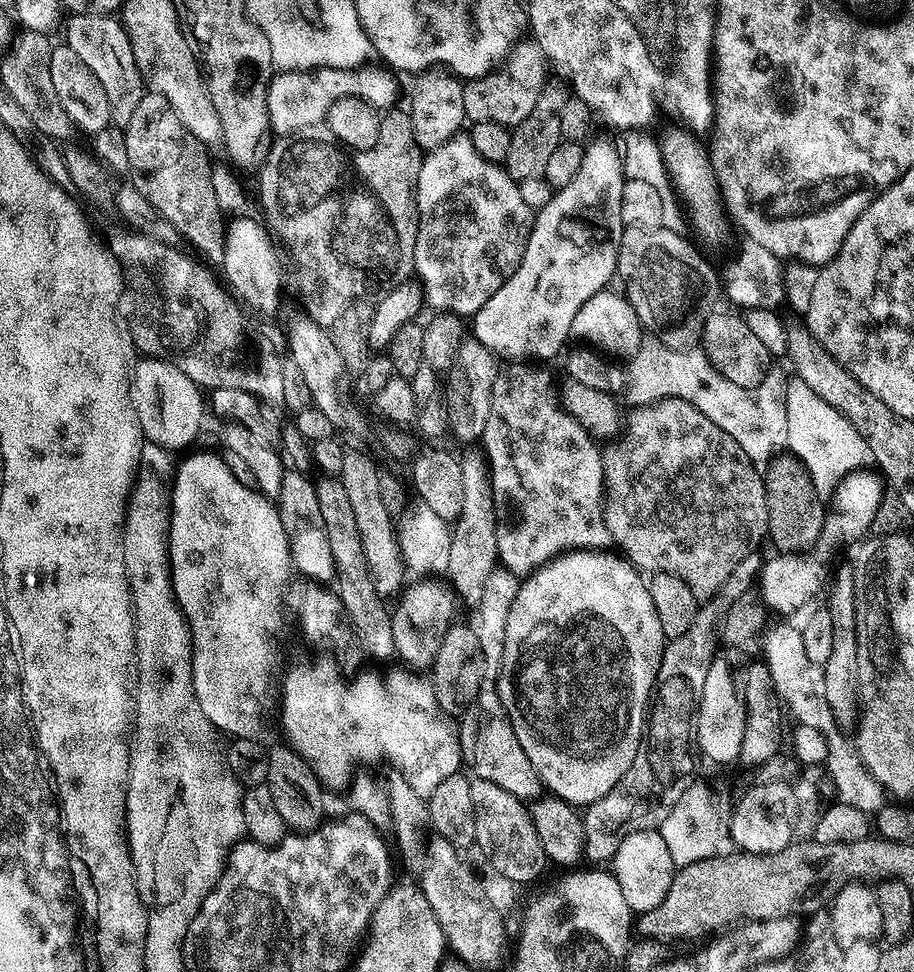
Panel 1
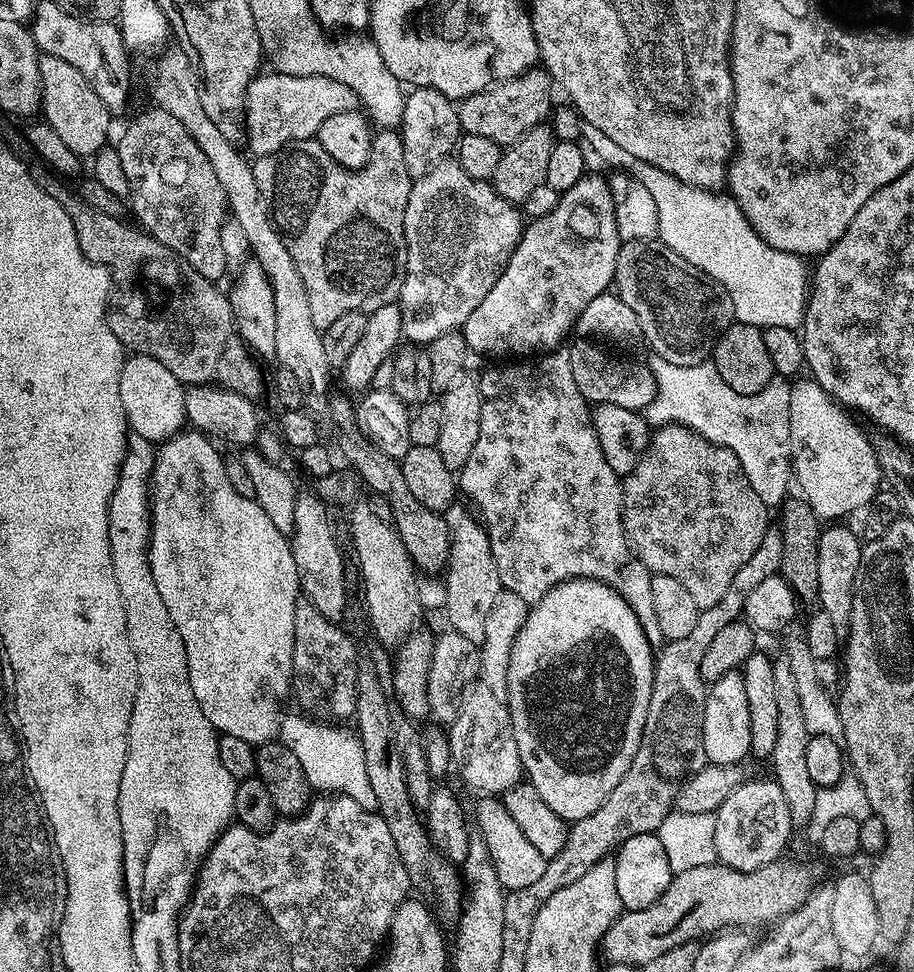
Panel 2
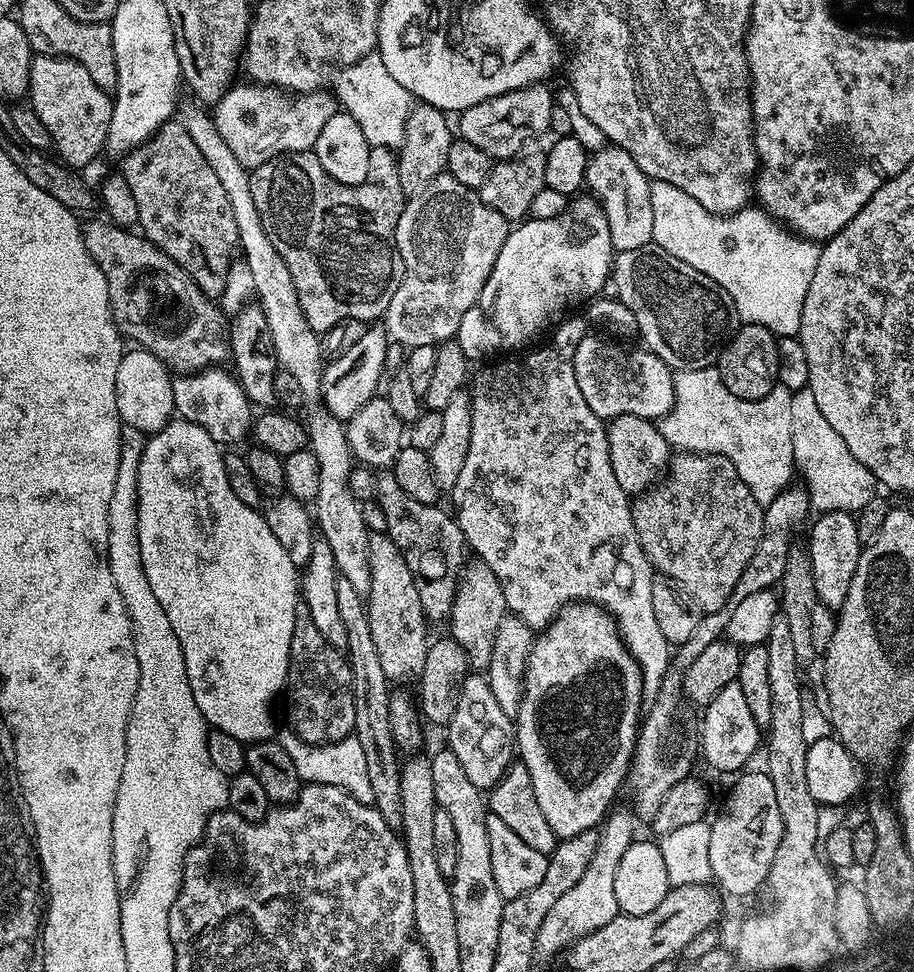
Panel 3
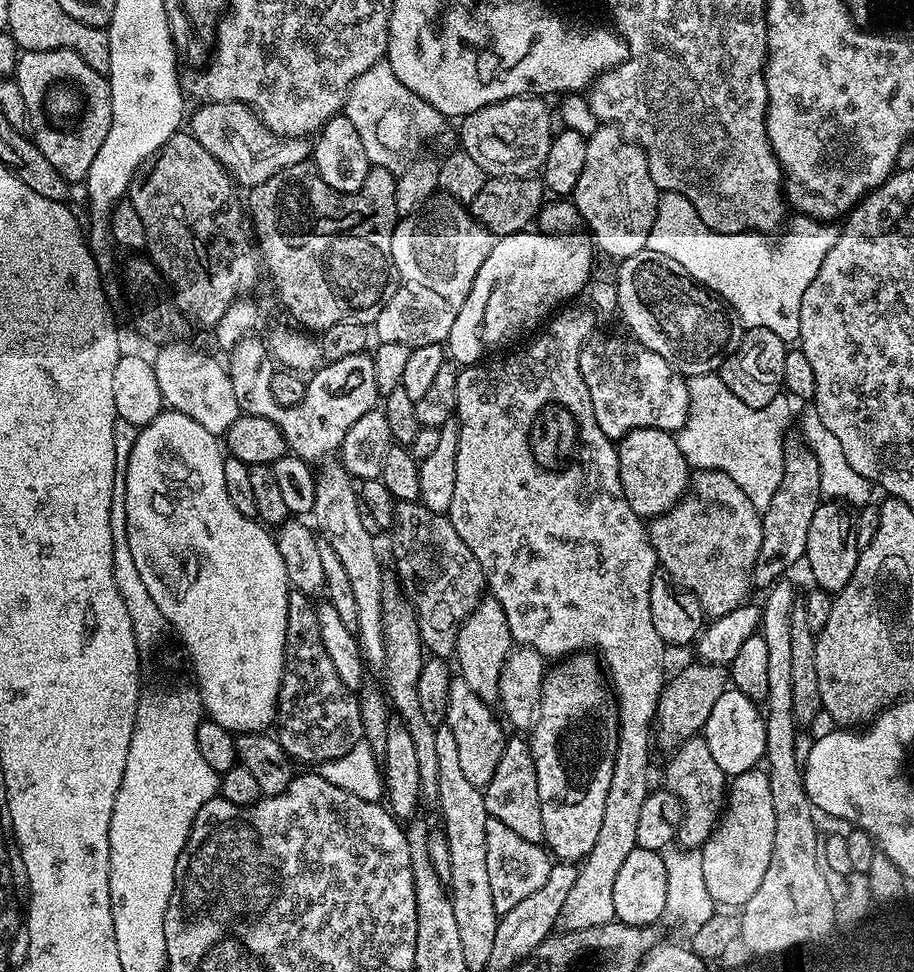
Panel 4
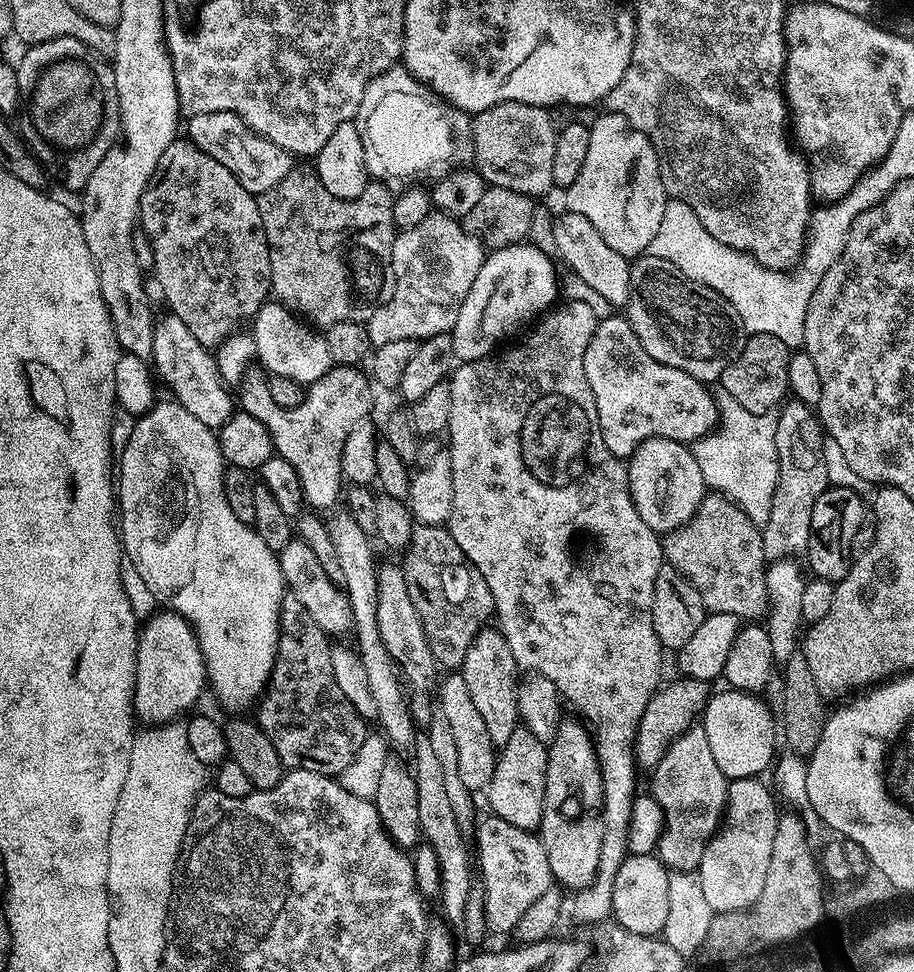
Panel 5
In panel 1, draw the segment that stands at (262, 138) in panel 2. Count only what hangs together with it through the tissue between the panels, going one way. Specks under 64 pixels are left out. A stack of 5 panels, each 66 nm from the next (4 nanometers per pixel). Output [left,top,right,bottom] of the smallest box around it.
[265,66,400,136]

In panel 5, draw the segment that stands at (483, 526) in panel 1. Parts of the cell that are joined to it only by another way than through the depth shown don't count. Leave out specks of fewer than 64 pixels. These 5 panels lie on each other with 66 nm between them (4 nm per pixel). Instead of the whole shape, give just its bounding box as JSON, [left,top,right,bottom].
[458,627,518,746]

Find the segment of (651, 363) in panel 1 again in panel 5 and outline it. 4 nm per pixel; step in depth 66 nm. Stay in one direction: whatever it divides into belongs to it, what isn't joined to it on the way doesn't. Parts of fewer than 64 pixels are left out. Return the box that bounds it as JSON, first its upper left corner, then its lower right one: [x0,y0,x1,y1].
[691,390,778,526]

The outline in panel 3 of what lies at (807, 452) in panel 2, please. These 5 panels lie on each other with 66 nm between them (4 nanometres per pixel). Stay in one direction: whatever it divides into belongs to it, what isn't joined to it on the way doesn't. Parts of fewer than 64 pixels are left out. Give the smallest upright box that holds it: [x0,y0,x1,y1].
[791,389,878,513]

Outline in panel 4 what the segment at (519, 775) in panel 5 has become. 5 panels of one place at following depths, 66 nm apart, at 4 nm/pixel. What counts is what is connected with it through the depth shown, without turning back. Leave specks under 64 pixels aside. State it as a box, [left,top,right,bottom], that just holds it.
[482,735,544,844]

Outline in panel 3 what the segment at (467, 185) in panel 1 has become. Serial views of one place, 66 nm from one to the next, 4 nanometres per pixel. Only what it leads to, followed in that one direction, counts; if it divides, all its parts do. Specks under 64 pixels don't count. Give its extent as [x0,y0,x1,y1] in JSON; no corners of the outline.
[382,174,510,349]

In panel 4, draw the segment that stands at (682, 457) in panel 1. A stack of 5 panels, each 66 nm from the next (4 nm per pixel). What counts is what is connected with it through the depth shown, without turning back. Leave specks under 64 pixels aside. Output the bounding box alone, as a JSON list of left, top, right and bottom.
[647,471,762,617]

